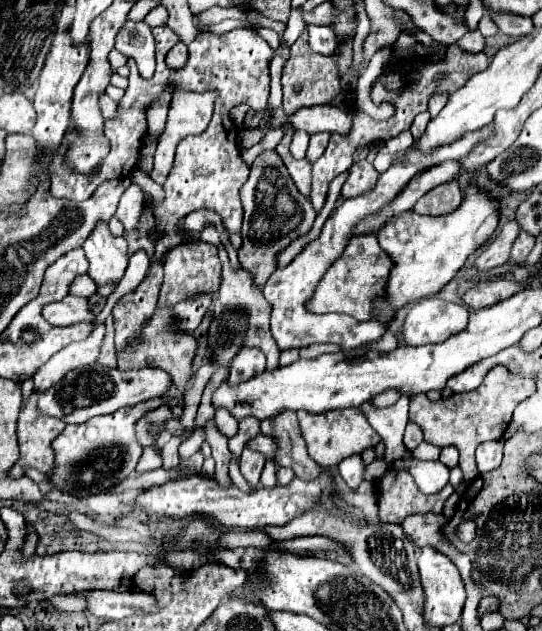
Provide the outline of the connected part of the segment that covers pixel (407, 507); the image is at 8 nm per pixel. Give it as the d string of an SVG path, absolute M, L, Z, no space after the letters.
M389 470L381 480L377 480L379 488L379 520L381 522L403 522L409 514L421 512L443 512L443 504L447 496L425 496L419 492L413 478L403 470Z

